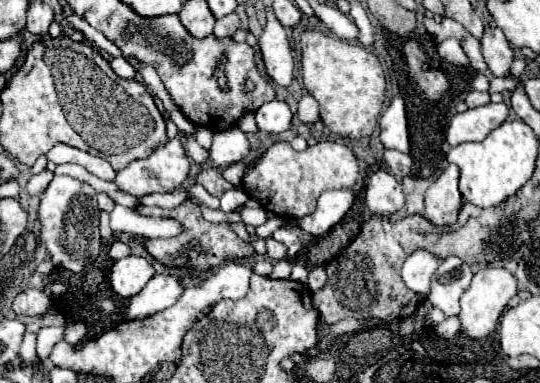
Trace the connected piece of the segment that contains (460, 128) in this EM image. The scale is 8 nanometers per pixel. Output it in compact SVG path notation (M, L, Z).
M485 104L463 114L455 114L447 128L447 144L459 146L463 142L481 142L493 128L503 124L509 116L509 108L501 104Z

